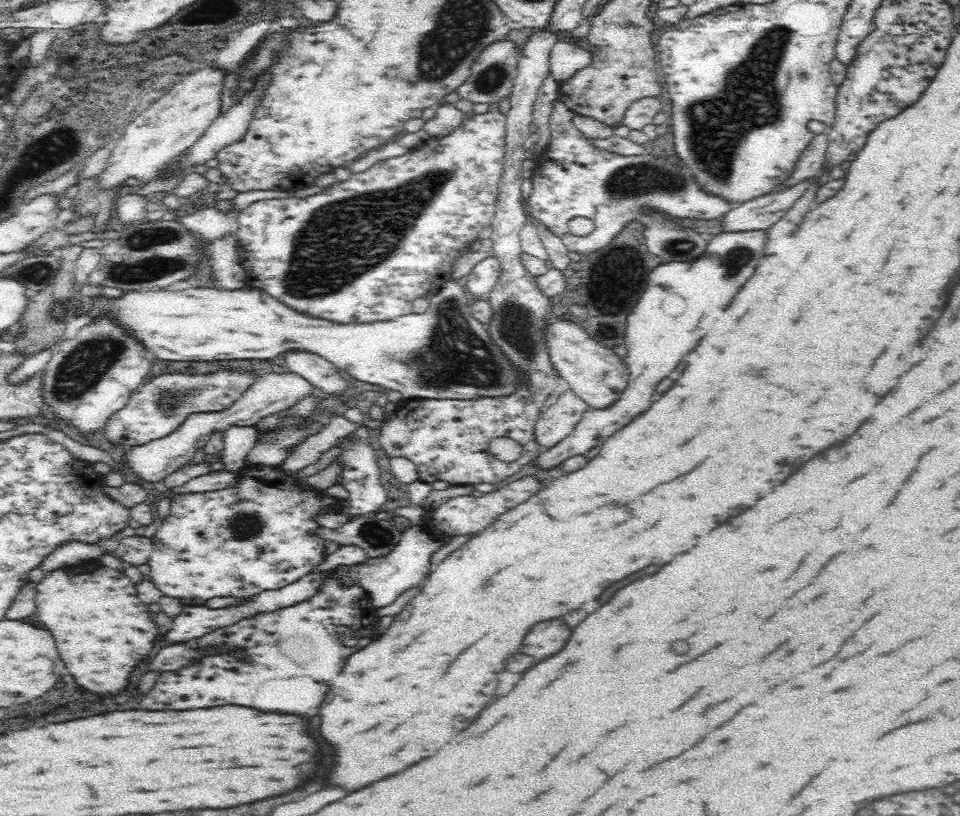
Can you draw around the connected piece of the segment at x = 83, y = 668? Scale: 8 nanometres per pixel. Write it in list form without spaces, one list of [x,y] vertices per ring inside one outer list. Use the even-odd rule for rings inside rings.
[[[72,565],[49,570],[34,588],[35,614],[51,632],[61,661],[76,682],[100,694],[128,686],[128,672],[150,656],[158,634],[148,605],[138,599],[128,576],[105,565],[92,572],[78,572]]]

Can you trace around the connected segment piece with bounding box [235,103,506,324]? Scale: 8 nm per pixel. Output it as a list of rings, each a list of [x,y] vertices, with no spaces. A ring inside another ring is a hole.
[[[498,103],[490,105],[489,111],[484,114],[471,113],[466,115],[462,124],[444,137],[425,140],[407,154],[388,158],[376,165],[364,170],[364,172],[352,173],[352,176],[344,182],[330,185],[320,194],[310,196],[273,198],[255,200],[238,211],[236,224],[238,230],[237,239],[238,253],[242,265],[246,271],[246,288],[263,290],[293,312],[305,314],[312,318],[319,318],[335,324],[368,324],[370,322],[387,321],[400,315],[414,312],[412,309],[416,298],[426,297],[441,288],[442,283],[451,277],[451,265],[459,255],[472,246],[476,246],[477,238],[485,227],[489,227],[494,216],[496,195],[498,194],[498,181],[503,171],[504,156],[504,119],[505,115],[500,111]]]

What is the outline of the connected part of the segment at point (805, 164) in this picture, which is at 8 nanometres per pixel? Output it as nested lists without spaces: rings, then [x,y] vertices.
[[[817,134],[800,156],[793,162],[791,171],[785,179],[779,182],[780,188],[794,186],[806,179],[812,179],[813,176],[818,176],[823,163],[823,154],[825,149],[825,138],[823,134]]]

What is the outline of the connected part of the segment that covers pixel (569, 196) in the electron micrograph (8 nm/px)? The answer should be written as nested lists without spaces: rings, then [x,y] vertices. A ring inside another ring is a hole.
[[[559,98],[552,102],[552,114],[548,116],[548,148],[534,159],[536,170],[530,177],[532,192],[526,200],[533,220],[560,238],[568,251],[582,255],[604,248],[627,223],[641,220],[644,212],[710,220],[734,205],[726,197],[701,187],[682,162],[648,152],[622,156],[601,150],[576,127],[573,116],[573,111]],[[576,216],[592,219],[594,230],[586,236],[572,234],[568,222]]]

